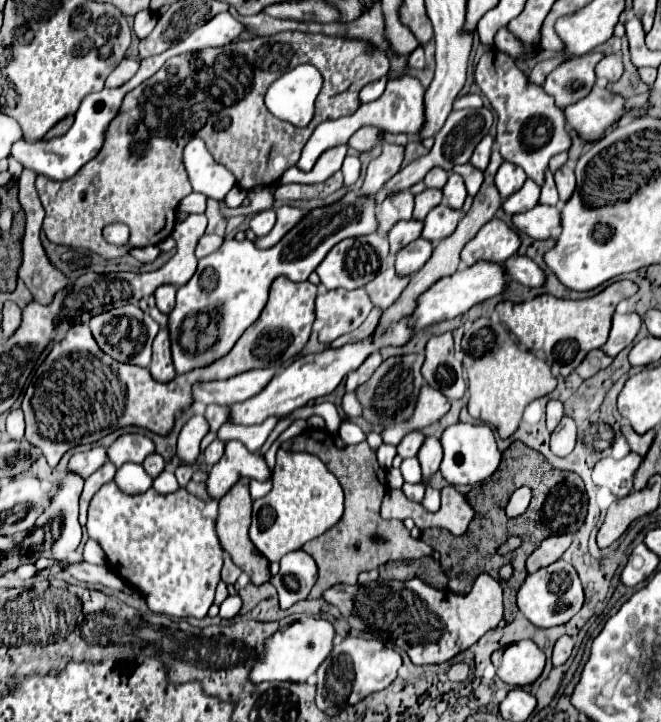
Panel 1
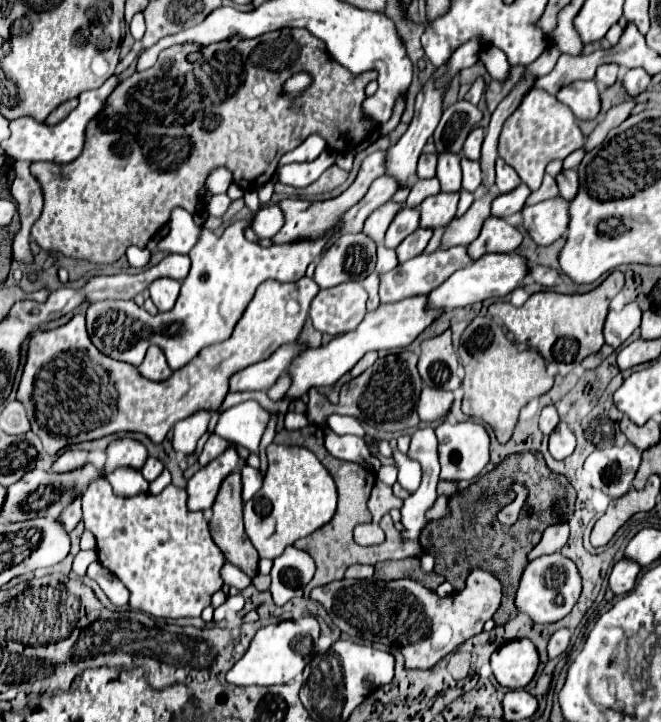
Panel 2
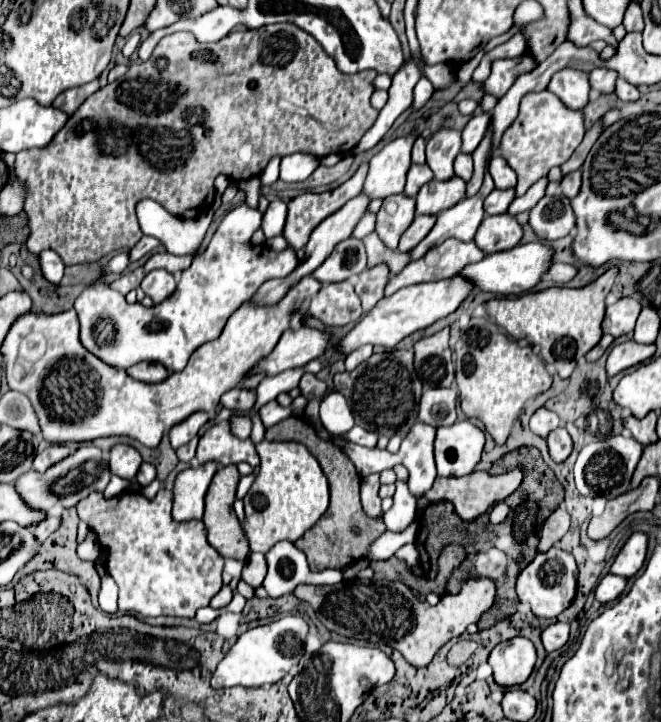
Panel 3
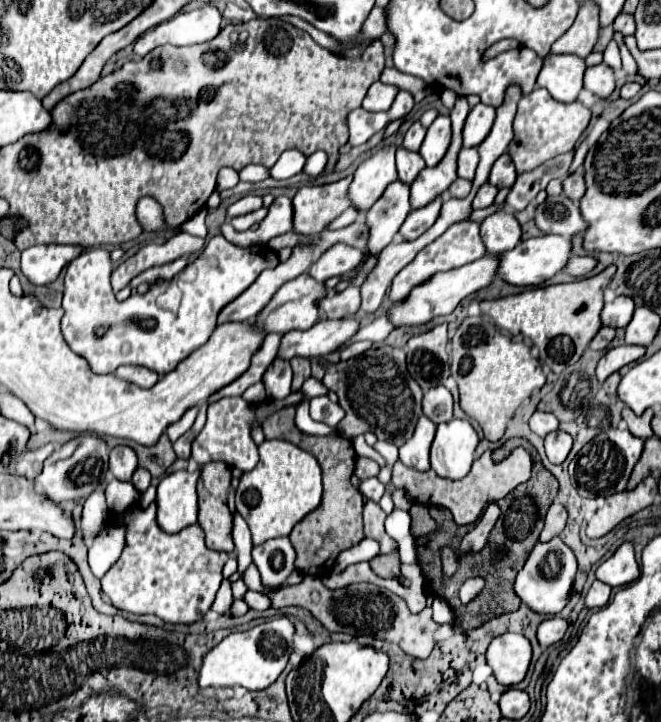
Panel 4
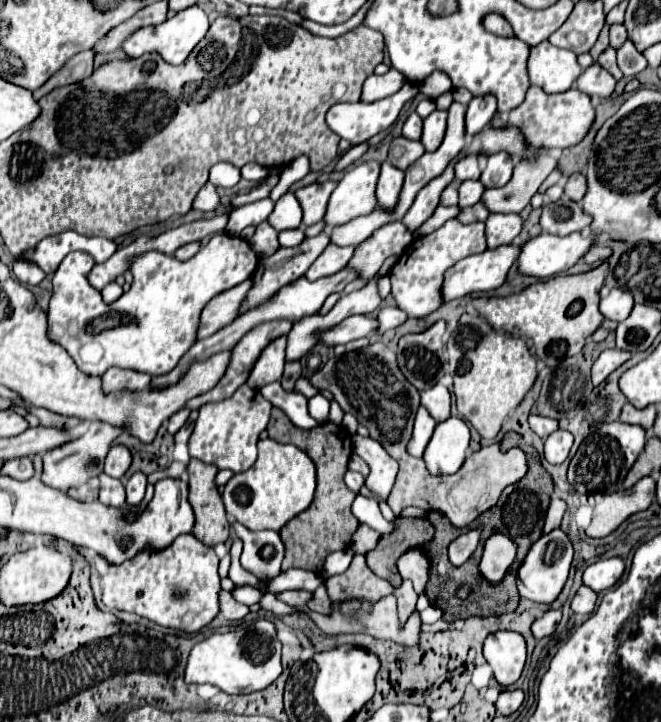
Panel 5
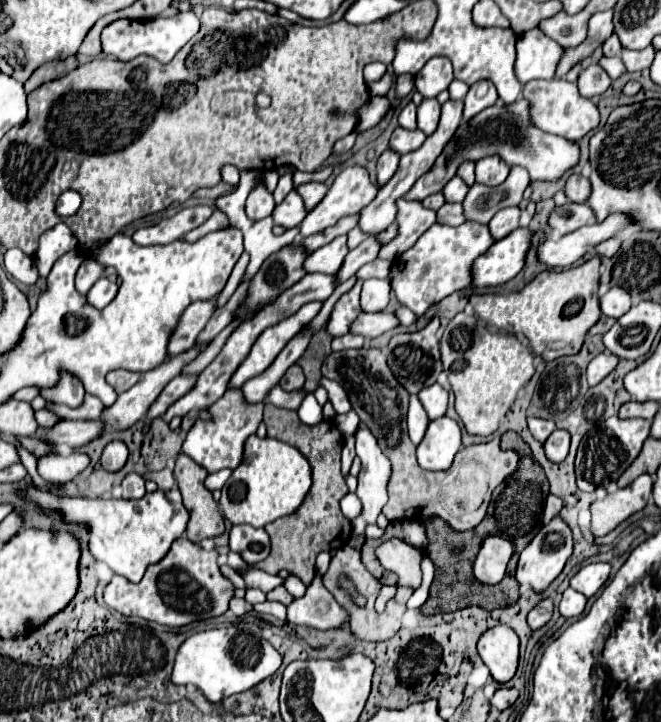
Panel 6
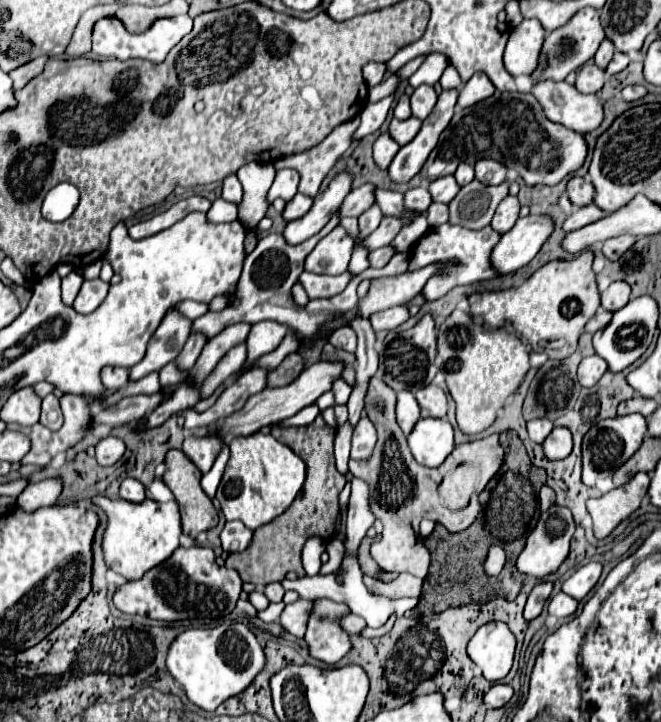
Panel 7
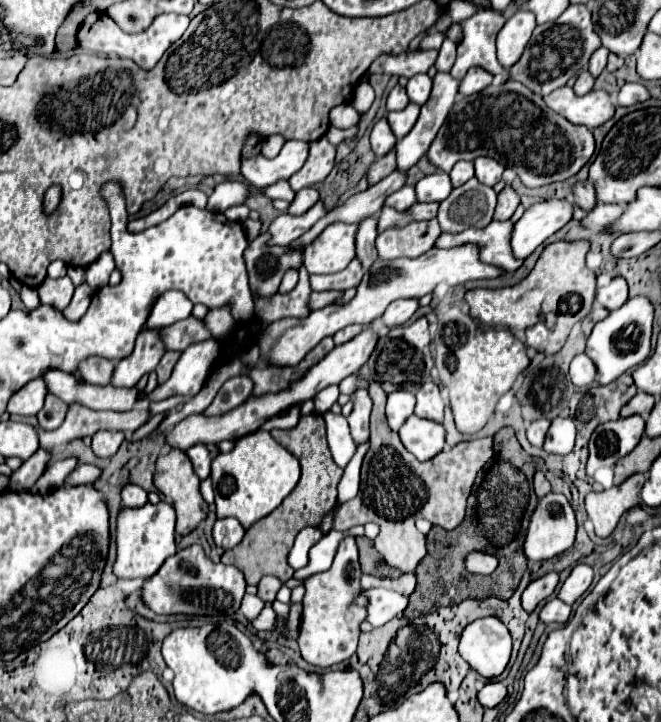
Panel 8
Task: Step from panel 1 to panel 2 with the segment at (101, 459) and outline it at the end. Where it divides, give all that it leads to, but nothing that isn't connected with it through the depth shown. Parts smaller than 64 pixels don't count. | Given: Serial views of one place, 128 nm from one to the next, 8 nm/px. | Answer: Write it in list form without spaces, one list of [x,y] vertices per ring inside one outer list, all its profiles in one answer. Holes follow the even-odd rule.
[[[66,448],[66,450],[58,456],[58,460],[54,462],[52,468],[54,468],[56,472],[72,472],[72,470],[84,468],[88,462],[90,462],[90,460],[88,460],[88,452]]]

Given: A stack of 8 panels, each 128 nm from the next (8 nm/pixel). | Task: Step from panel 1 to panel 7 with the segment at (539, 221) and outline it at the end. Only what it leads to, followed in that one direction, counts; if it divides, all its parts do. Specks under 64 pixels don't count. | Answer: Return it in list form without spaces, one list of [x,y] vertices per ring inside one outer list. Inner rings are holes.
[[[594,204],[576,208],[576,210],[564,220],[562,230],[564,230],[564,232],[574,232],[574,230],[578,230],[578,228],[582,228],[582,226],[588,226],[588,224],[592,224],[592,222],[598,222],[596,220],[600,220],[602,216],[604,216],[602,210],[598,210],[598,206],[594,206]]]

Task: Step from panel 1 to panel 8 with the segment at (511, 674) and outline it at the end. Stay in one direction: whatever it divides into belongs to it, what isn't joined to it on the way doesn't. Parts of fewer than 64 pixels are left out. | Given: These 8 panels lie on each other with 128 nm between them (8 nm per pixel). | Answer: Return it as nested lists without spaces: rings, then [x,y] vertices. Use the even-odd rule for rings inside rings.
[[[480,618],[466,626],[458,650],[478,674],[484,678],[496,678],[508,666],[512,636],[498,618]]]

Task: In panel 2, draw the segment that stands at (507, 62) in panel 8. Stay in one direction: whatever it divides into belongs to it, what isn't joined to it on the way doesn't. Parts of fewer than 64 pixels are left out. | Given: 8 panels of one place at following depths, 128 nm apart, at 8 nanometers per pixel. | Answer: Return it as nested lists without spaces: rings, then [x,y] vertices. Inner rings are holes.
[[[574,82],[566,88],[562,88],[556,98],[566,104],[578,120],[594,120],[600,114],[600,92],[594,84],[590,82]]]

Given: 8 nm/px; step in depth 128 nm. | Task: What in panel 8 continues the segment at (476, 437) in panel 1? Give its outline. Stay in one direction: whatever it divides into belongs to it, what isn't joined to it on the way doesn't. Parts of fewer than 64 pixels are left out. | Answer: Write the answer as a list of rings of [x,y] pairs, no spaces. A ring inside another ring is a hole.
[[[410,416],[400,428],[400,440],[418,460],[430,460],[444,450],[446,430],[438,422]]]

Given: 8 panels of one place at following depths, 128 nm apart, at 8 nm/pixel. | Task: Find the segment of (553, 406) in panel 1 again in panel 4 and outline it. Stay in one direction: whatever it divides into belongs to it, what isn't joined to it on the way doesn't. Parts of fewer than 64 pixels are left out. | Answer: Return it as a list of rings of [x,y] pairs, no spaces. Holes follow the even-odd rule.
[[[534,412],[532,418],[530,418],[530,428],[540,438],[544,438],[546,434],[558,430],[558,418],[554,414],[550,414],[550,412]]]

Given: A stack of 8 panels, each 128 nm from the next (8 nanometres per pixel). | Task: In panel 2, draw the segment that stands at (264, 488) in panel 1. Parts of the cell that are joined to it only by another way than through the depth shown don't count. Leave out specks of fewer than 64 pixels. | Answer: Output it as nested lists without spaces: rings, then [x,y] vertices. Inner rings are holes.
[[[288,411],[284,416],[284,426],[287,430],[301,429],[309,424],[307,417],[303,414]],[[244,466],[242,468],[242,480],[244,480],[244,492],[242,492],[242,500],[248,502],[256,492],[258,488],[262,486],[262,480],[264,480],[264,474],[256,468],[250,468],[250,466]]]

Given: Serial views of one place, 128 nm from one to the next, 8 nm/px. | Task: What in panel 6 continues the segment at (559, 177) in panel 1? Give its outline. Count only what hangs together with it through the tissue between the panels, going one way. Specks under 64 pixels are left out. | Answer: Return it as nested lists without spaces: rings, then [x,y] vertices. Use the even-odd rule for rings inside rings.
[[[572,174],[566,180],[566,196],[570,202],[586,202],[590,196],[590,182],[580,174]]]

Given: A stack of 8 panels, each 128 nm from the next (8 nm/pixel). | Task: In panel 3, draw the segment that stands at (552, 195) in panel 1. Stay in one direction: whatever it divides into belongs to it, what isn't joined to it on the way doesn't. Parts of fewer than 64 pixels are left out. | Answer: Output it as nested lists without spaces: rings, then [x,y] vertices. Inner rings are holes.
[[[540,178],[524,196],[516,198],[510,208],[508,208],[508,214],[511,216],[516,216],[521,212],[526,212],[526,210],[532,210],[532,206],[546,194],[546,186],[548,186],[548,178]]]

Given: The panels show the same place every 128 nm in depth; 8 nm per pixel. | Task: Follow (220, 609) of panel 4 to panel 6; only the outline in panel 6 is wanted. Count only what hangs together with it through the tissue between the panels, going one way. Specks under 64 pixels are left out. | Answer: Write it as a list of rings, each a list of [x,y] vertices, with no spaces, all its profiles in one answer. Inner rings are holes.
[[[232,598],[232,600],[230,600],[230,610],[232,610],[232,614],[236,614],[236,616],[244,616],[246,612],[252,610],[252,606],[250,606],[244,598]]]

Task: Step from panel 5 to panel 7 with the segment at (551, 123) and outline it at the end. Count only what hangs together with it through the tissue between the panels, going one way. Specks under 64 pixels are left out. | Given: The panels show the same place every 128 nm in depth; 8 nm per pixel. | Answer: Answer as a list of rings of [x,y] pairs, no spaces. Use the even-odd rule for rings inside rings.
[[[542,80],[532,86],[530,94],[540,102],[546,118],[568,130],[586,134],[602,124],[602,102],[592,94],[580,94],[568,82]]]

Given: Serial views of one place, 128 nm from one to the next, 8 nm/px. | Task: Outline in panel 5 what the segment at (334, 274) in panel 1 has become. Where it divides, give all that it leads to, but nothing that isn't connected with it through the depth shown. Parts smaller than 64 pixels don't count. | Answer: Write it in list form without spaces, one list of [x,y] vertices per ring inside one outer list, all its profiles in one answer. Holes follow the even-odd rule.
[[[328,244],[326,250],[316,258],[316,262],[308,268],[306,272],[306,278],[324,278],[324,276],[332,276],[336,272],[340,272],[348,260],[352,258],[354,254],[354,246],[346,246],[346,248],[340,248],[340,246],[334,246],[334,244]]]

